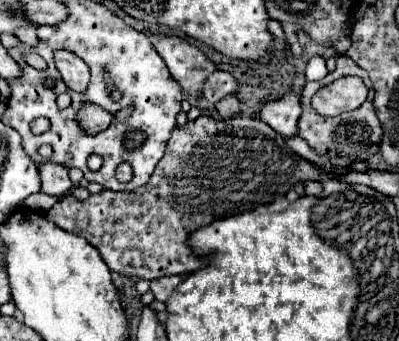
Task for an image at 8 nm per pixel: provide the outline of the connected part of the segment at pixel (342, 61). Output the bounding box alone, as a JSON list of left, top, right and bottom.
[298,54,382,168]

